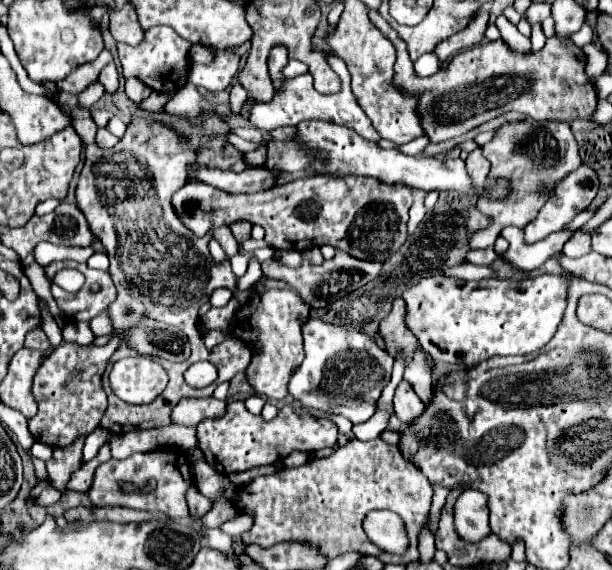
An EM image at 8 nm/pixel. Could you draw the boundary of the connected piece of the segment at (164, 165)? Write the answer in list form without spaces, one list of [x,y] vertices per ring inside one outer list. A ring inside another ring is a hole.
[[[146,117],[132,119],[126,127],[124,137],[112,149],[96,147],[94,129],[78,129],[78,133],[82,133],[82,139],[86,143],[86,161],[76,185],[76,203],[86,215],[94,237],[102,241],[110,257],[110,275],[118,289],[118,299],[108,307],[112,335],[118,333],[122,327],[132,325],[132,319],[124,317],[126,307],[134,309],[134,317],[136,313],[144,315],[146,307],[148,317],[180,327],[188,335],[192,345],[192,355],[188,361],[162,361],[170,375],[170,383],[164,389],[164,393],[158,395],[150,405],[128,405],[122,399],[116,399],[116,395],[110,389],[110,365],[124,357],[138,356],[130,355],[128,345],[120,345],[110,357],[106,373],[102,375],[102,387],[108,395],[108,411],[102,419],[102,427],[114,433],[124,433],[132,427],[164,427],[172,423],[170,411],[182,397],[210,397],[222,381],[230,381],[238,371],[244,371],[252,359],[250,348],[232,335],[228,335],[222,343],[208,351],[198,329],[198,309],[210,299],[210,295],[218,287],[230,289],[240,305],[246,305],[252,297],[250,293],[256,289],[238,289],[238,277],[230,269],[230,257],[236,255],[240,247],[228,225],[212,227],[208,235],[194,237],[192,231],[188,231],[188,227],[180,223],[180,217],[172,207],[172,193],[176,193],[184,183],[188,183],[190,167],[196,163],[196,151],[184,147],[186,137],[182,137],[168,125]],[[212,239],[216,239],[226,253],[226,259],[222,263],[214,263],[208,251],[208,243]],[[196,361],[212,361],[218,367],[218,379],[204,389],[194,389],[184,381],[184,371]]]

